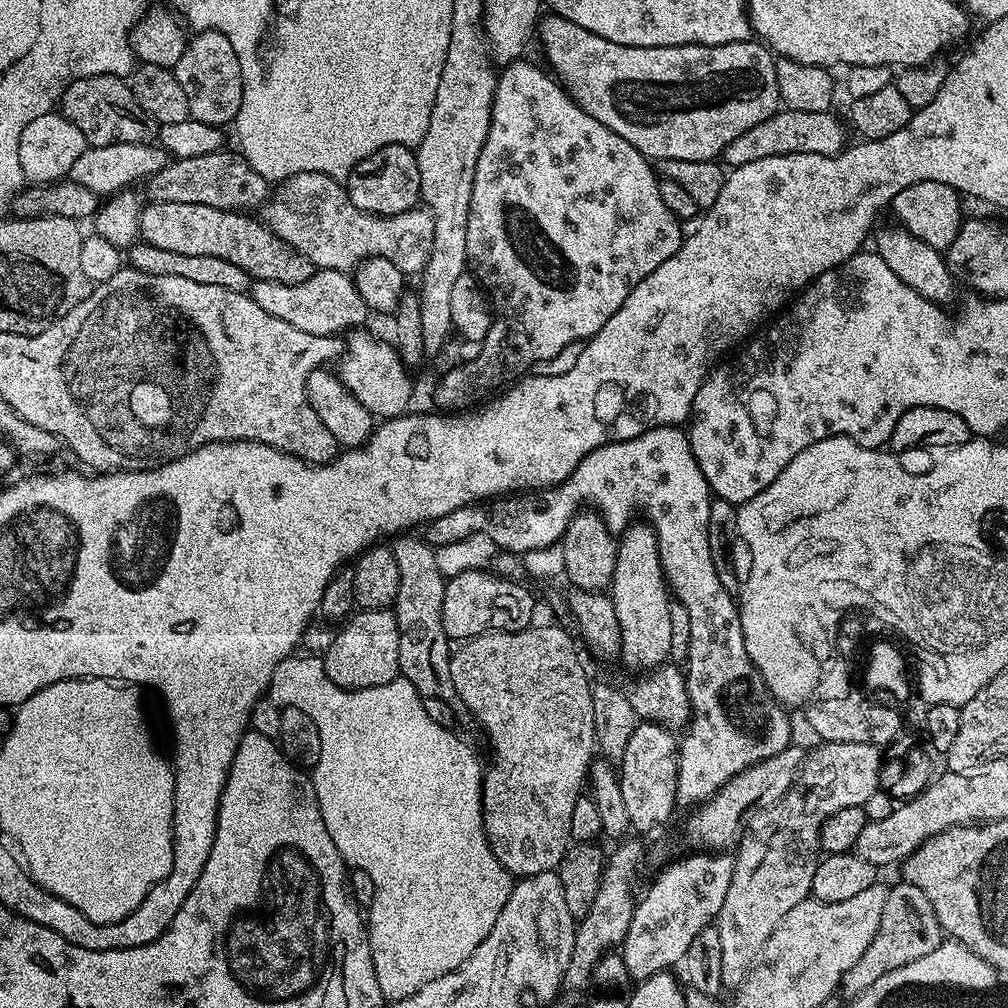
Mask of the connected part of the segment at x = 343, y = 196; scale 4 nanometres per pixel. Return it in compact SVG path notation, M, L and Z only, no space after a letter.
M299 173L283 181L277 188L280 189L277 192L275 189L268 203L263 205L264 224L271 232L278 234L282 242L294 246L302 255L310 258L310 262L317 269L329 268L351 273L371 256L381 256L394 262L394 266L398 266L398 270L405 274L423 273L424 267L428 265L434 238L434 222L431 212L423 207L411 208L397 216L375 216L370 212L363 212L358 210L358 206L354 206L354 202L350 202L345 185L324 173Z

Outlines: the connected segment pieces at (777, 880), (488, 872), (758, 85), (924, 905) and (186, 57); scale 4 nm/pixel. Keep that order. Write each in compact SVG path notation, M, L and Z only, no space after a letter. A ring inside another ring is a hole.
M827 742L819 745L813 752L807 753L806 759L792 785L782 799L768 807L751 813L734 852L730 890L726 890L726 902L714 926L722 938L722 982L724 988L739 989L752 971L758 957L764 951L764 943L770 934L798 906L798 902L809 899L814 882L814 870L818 863L820 848L820 827L824 820L846 806L862 806L870 794L880 787L881 749L874 744L862 742Z
M293 654L287 656L282 662L278 662L278 666L274 666L274 674L268 683L268 690L266 698L275 704L277 708L297 708L304 711L305 714L310 714L310 718L314 718L314 726L318 726L318 734L322 734L322 758L318 758L315 768L311 769L310 779L314 790L320 788L318 798L318 806L322 810L322 822L326 822L326 830L330 830L330 838L334 838L334 846L338 846L338 854L342 854L345 865L349 869L361 868L366 870L366 874L370 874L370 879L374 882L374 902L367 905L366 908L366 927L368 930L368 941L370 942L370 950L372 951L372 961L374 962L374 974L378 978L378 986L382 990L385 1001L391 1002L393 1000L401 1000L407 996L413 996L418 990L422 990L422 986L426 986L426 982L434 982L434 978L445 976L447 972L455 972L457 968L461 968L463 964L470 958L470 954L474 954L474 950L486 938L486 934L490 934L490 930L494 926L494 922L498 922L498 914L502 914L502 906L506 906L506 898L510 898L512 893L512 886L514 877L512 873L507 872L503 866L498 862L498 858L494 858L494 854L488 845L488 839L484 837L484 807L480 801L480 789L482 787L482 767L480 768L480 760L476 757L476 752L463 740L460 736L455 736L455 731L446 726L438 726L438 722L434 722L426 714L426 706L424 705L424 698L416 692L414 686L410 681L403 678L391 680L389 684L382 686L370 686L369 688L339 688L339 686L332 681L326 674L324 669L324 661L319 655L316 654ZM380 772L384 772L384 792L380 792L380 784L372 784L372 780L376 780L376 776L380 776ZM352 784L360 784L360 788L376 788L376 792L352 792Z
M544 14L538 21L538 44L539 40L541 46L544 47L544 56L548 59L547 67L555 73L559 83L580 105L580 108L586 110L586 114L590 114L610 130L614 130L614 134L626 138L626 142L630 142L630 146L634 146L652 162L659 162L662 159L685 159L691 162L715 161L724 152L726 146L730 146L730 142L734 142L734 138L738 138L738 134L746 134L746 130L750 130L750 126L758 126L758 122L766 122L766 118L770 118L782 108L778 94L776 60L773 53L763 43L752 38L729 44L679 44L678 46L658 46L657 48L635 48L634 46L622 46L618 42L610 42L598 34L590 34L590 30L582 30L577 24L561 16Z
M899 883L888 888L886 906L882 906L882 918L870 946L866 946L858 962L854 962L844 976L842 992L845 997L856 996L866 990L866 986L878 982L882 974L890 974L890 970L898 970L898 966L906 966L906 962L914 962L914 958L923 958L942 943L942 929L934 914L934 906L930 906L930 898L926 898L918 886Z
M211 30L196 32L189 39L182 58L178 58L174 71L182 90L186 90L191 119L217 126L228 126L235 121L242 103L242 72L238 55L226 34Z

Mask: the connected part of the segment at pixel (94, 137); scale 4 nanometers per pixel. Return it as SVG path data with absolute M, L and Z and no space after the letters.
M91 76L78 78L60 96L59 111L78 130L82 130L85 141L91 147L110 146L111 144L146 144L155 141L158 125L134 98L127 79L118 76Z

